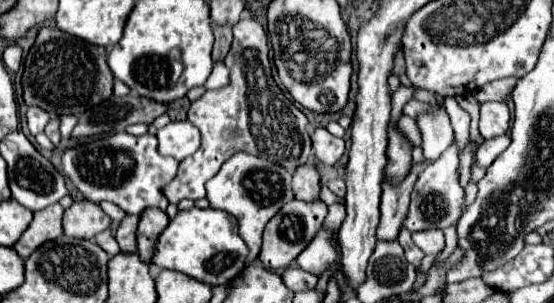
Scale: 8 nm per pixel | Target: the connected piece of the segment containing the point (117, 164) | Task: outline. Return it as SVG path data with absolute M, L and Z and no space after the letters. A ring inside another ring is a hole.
M116 133L112 137L68 149L62 157L62 169L88 201L100 203L106 199L116 203L124 213L140 215L148 207L166 211L168 199L164 195L164 187L174 179L178 161L158 153L156 135L146 133L142 137L134 137L128 133Z

